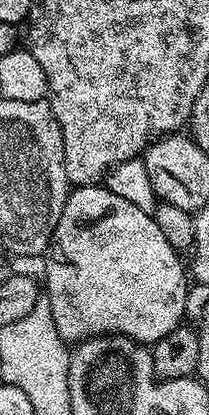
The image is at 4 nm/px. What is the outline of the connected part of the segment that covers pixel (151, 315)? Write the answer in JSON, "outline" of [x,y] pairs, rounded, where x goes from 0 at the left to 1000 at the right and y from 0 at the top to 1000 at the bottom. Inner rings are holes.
{"outline":[[[455,446],[431,451],[359,451],[325,467],[321,482],[311,484],[311,504],[273,533],[263,559],[244,566],[244,590],[215,607],[215,622],[225,627],[215,701],[234,735],[249,740],[254,773],[268,778],[273,802],[340,831],[407,817],[435,817],[455,807],[526,807],[536,802],[603,807],[612,817],[646,819],[651,829],[665,831],[732,831],[761,817],[789,814],[833,788],[852,788],[852,783],[880,776],[885,725],[895,716],[890,708],[866,706],[866,696],[890,694],[904,682],[904,663],[885,651],[880,627],[871,634],[856,627],[871,624],[861,607],[837,605],[828,590],[809,590],[809,581],[789,581],[789,566],[770,561],[737,516],[679,508],[651,499],[627,499],[617,484],[598,484],[579,475],[550,475],[536,460],[507,455],[478,455],[469,460],[474,455]]]}

